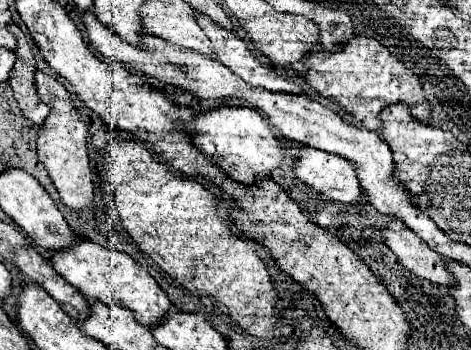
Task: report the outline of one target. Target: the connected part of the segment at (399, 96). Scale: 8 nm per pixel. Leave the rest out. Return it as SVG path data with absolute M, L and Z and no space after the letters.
M357 35L349 39L347 45L337 53L317 51L305 57L305 67L305 79L311 83L315 91L339 103L345 111L363 121L365 127L371 131L381 131L379 113L383 111L383 107L393 103L407 103L409 107L413 107L413 117L423 121L427 97L423 93L419 77L413 71L405 69L405 65L397 57L393 57L389 49L381 45L377 39Z

